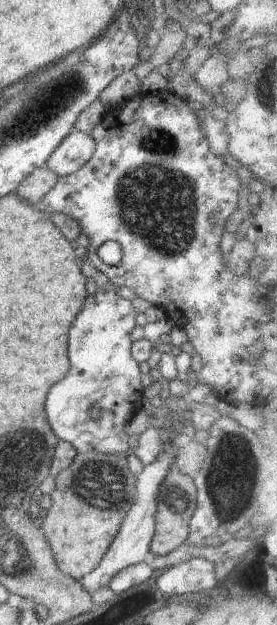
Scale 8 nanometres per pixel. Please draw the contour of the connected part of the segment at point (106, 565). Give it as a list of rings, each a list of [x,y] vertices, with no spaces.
[[[173,428],[161,430],[163,440],[163,450],[161,454],[157,456],[157,460],[153,464],[145,466],[141,470],[141,474],[137,476],[135,480],[135,496],[133,496],[133,504],[121,524],[119,534],[113,540],[113,543],[109,546],[107,552],[103,556],[101,563],[92,572],[89,572],[86,576],[79,579],[79,584],[83,586],[83,590],[91,596],[96,590],[103,587],[108,587],[111,578],[120,572],[121,570],[128,568],[129,566],[142,563],[149,559],[151,556],[149,548],[151,547],[151,540],[153,534],[155,534],[155,514],[157,514],[157,494],[159,494],[159,488],[165,480],[165,476],[169,474],[169,468],[171,464],[176,462],[175,454],[177,454],[177,446],[175,446],[175,438],[180,434]]]

